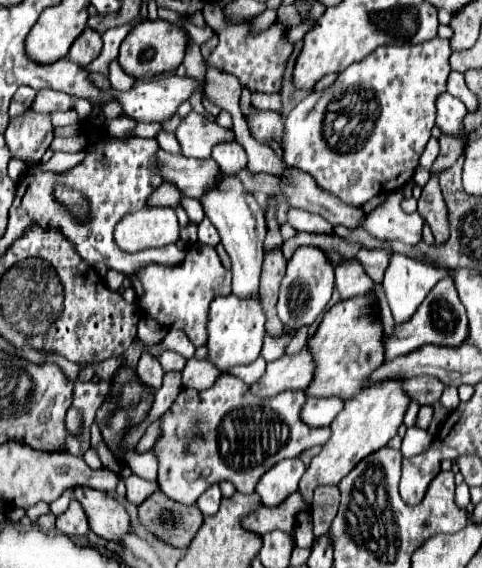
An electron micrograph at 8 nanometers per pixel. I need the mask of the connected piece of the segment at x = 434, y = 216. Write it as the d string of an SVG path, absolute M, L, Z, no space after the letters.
M432 173L430 181L422 189L422 197L418 199L418 213L428 221L434 237L438 243L444 243L448 239L448 211L440 193L438 175Z

